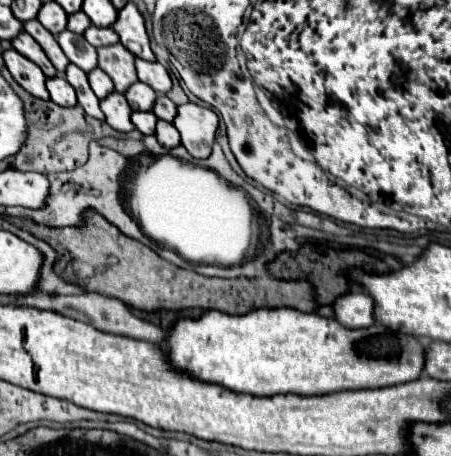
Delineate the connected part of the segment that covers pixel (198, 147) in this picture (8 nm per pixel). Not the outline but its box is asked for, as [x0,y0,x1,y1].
[175,102,219,158]

